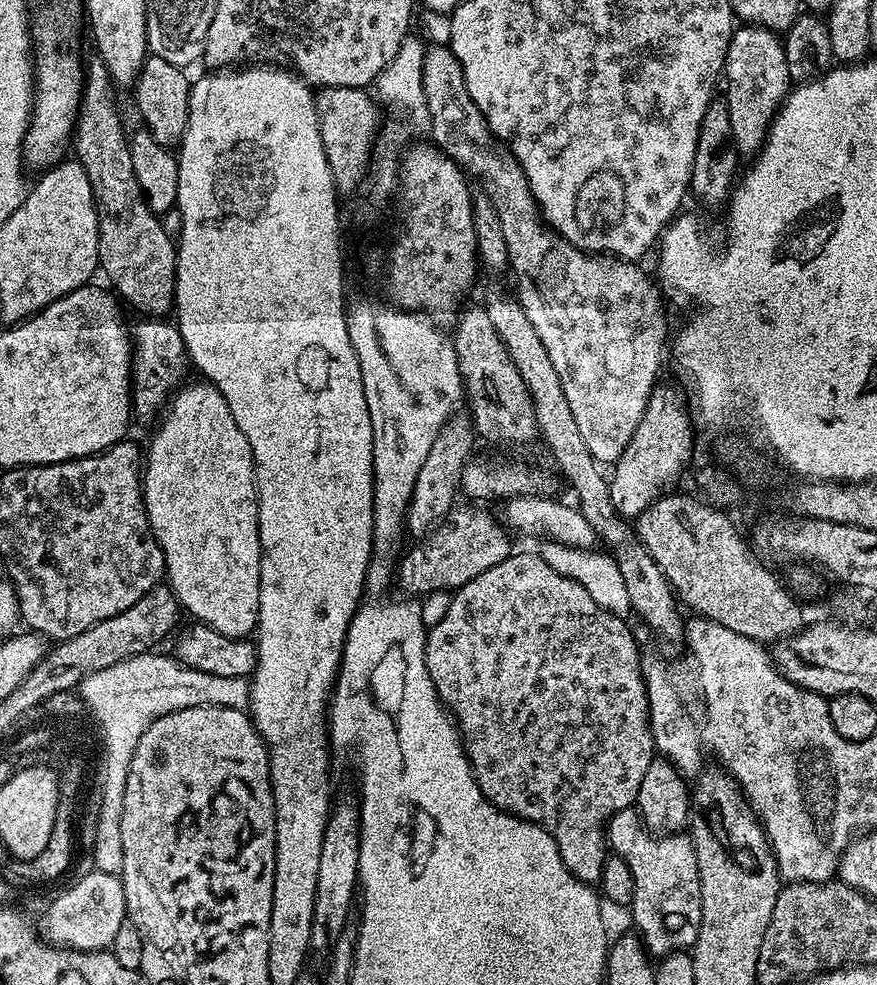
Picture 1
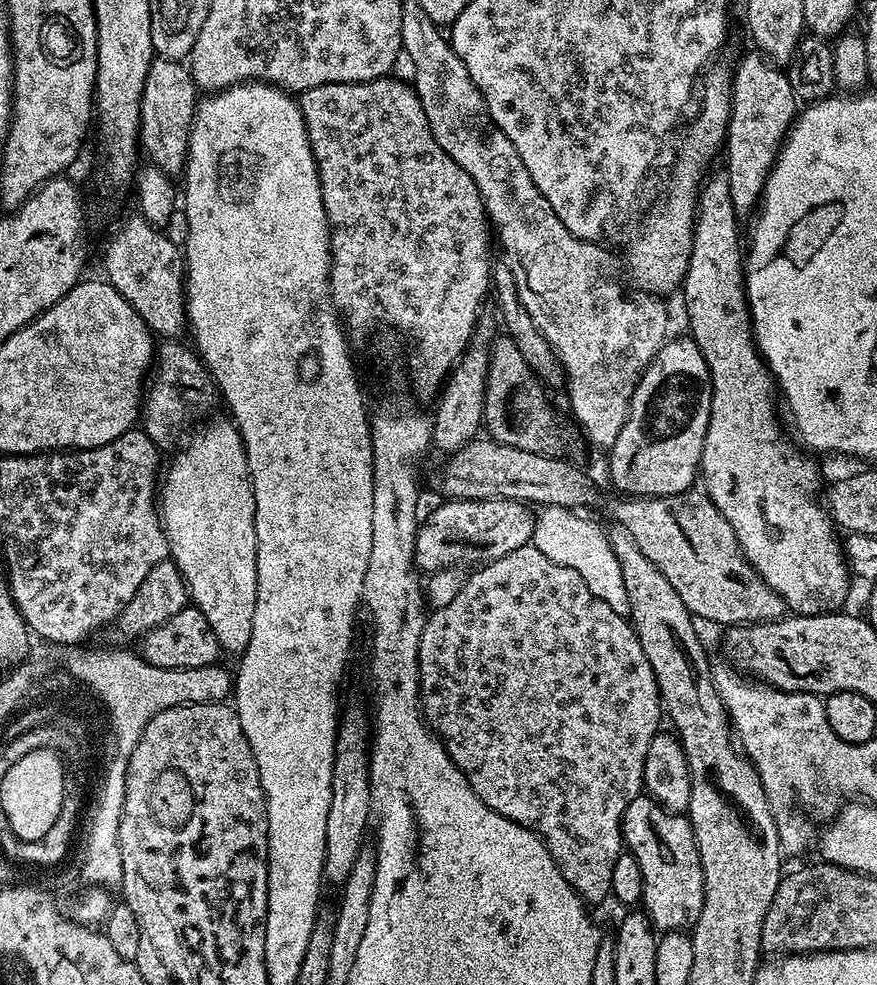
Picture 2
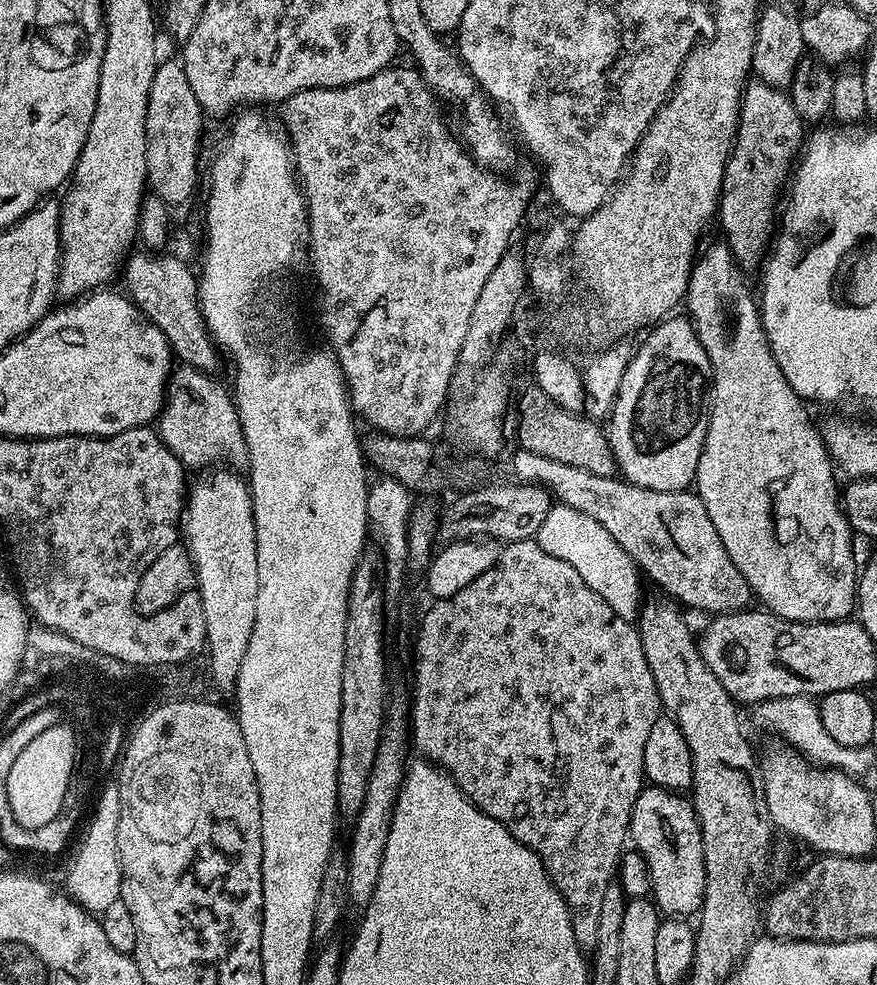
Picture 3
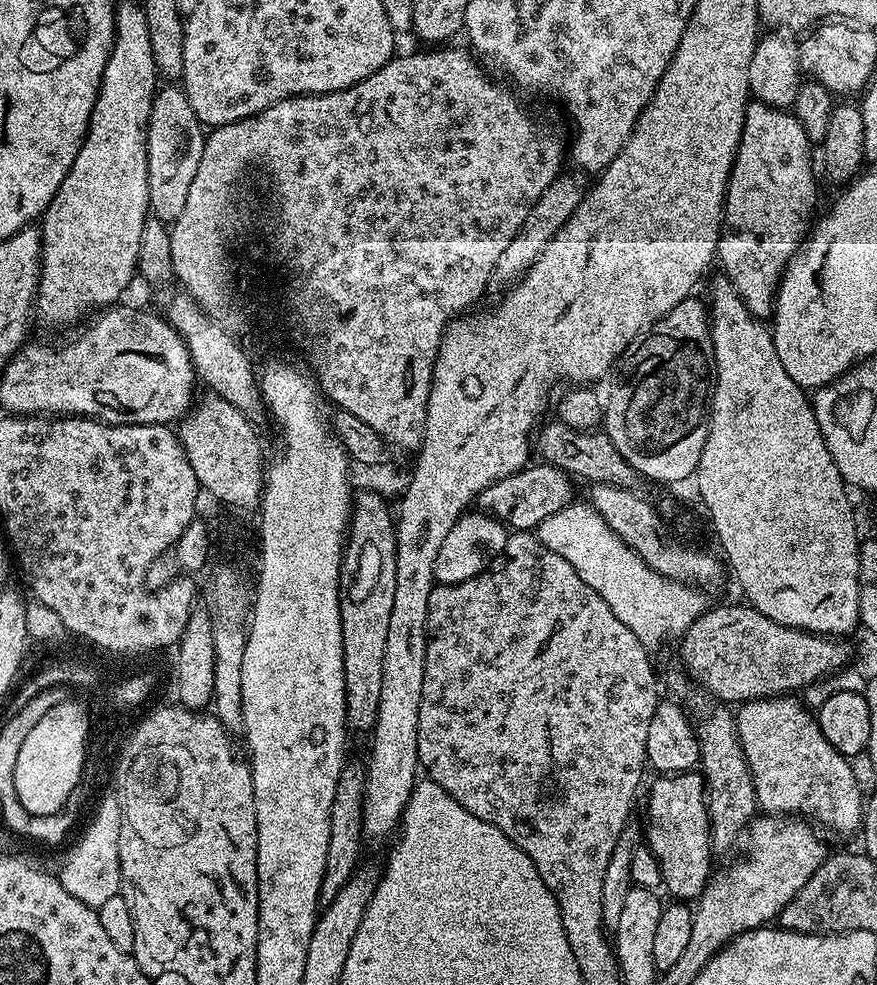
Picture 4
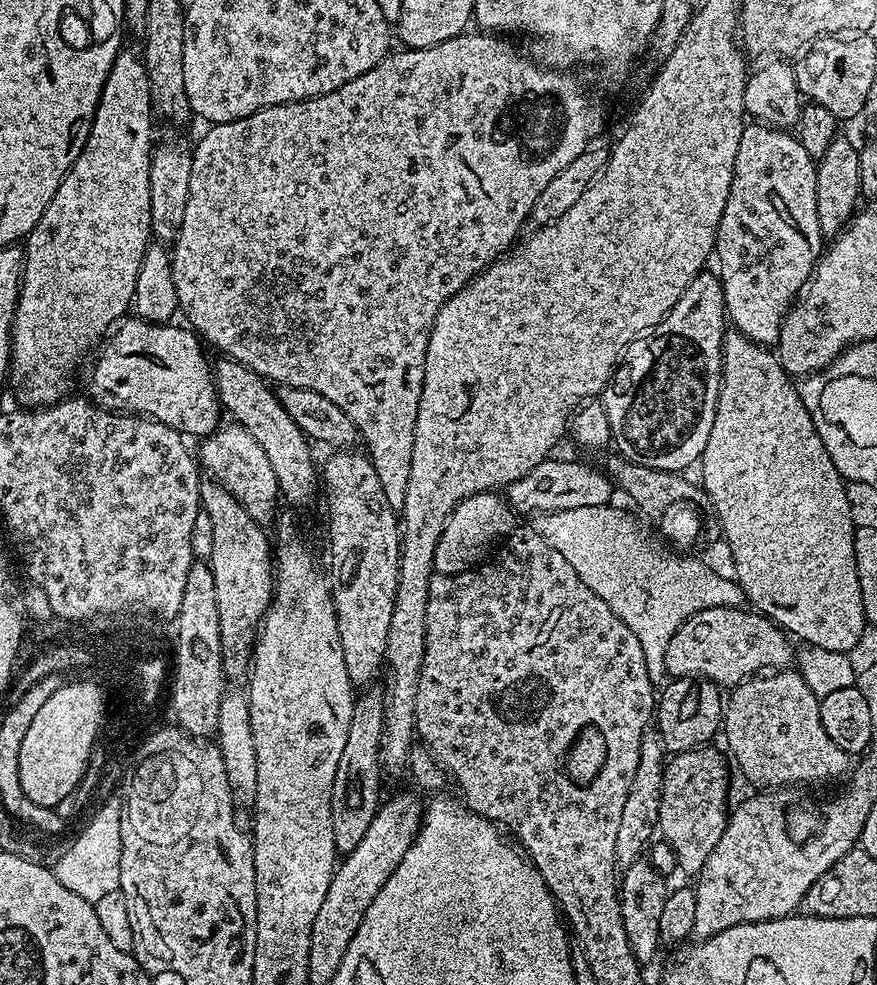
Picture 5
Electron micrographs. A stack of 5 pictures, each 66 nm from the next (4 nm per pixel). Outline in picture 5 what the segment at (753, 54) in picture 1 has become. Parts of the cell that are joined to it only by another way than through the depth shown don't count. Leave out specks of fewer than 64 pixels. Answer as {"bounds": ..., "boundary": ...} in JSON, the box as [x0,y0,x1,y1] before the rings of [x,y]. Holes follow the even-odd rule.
{"bounds":[715,122,822,346],"boundary":[[[752,122],[747,125],[742,134],[742,142],[738,142],[738,158],[734,158],[734,178],[730,186],[730,194],[726,198],[726,210],[722,214],[722,222],[716,231],[715,259],[720,259],[718,267],[718,279],[724,286],[724,310],[731,327],[741,332],[747,340],[756,344],[772,346],[780,339],[780,327],[784,324],[786,314],[802,286],[812,274],[813,267],[822,255],[822,237],[818,226],[818,198],[816,197],[816,166],[817,161],[810,154],[806,154],[806,146],[802,146],[799,136],[783,128],[772,128],[769,124]]]}

